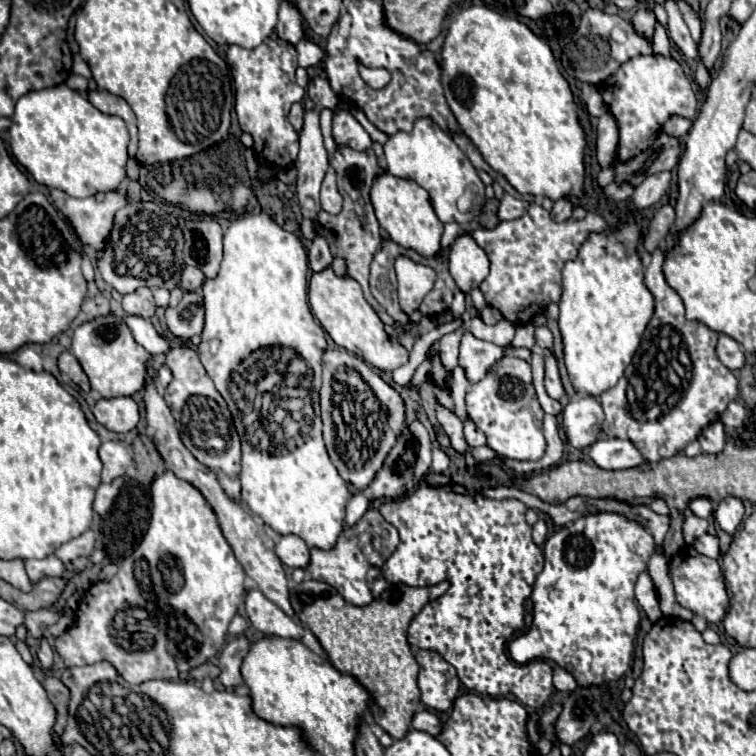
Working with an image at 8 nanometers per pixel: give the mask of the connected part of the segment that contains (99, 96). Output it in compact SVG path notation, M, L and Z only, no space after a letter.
M92 90L88 92L88 100L104 114L114 114L114 116L120 116L124 122L126 122L126 128L130 132L130 144L128 144L128 154L130 158L134 158L136 154L136 144L138 144L138 130L136 130L136 116L134 112L130 110L130 106L118 98L118 96L112 96L108 92L98 92L98 90Z

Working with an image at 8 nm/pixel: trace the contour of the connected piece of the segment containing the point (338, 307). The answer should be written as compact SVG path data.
M326 268L324 272L312 274L310 286L308 286L308 298L310 298L310 310L320 320L322 328L330 334L330 338L346 348L348 352L354 352L364 362L372 364L378 370L396 370L398 366L408 362L408 350L400 342L392 342L384 330L384 324L376 310L366 302L362 296L362 288L352 278L338 278L332 268Z

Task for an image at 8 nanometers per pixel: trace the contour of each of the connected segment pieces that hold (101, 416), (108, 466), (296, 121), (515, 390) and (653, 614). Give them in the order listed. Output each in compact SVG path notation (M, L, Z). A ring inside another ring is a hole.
M130 396L98 400L92 408L96 420L112 432L130 432L136 428L140 414L138 404Z
M104 442L100 446L98 454L104 464L104 470L102 470L104 484L124 476L124 472L132 466L132 456L128 454L128 450L120 442Z
M296 102L290 110L290 116L288 116L290 124L294 126L294 130L300 134L302 132L302 126L304 126L304 106L300 102Z
M504 356L502 362L494 364L490 374L472 384L466 394L468 418L476 424L478 430L486 434L486 444L498 456L510 460L530 460L536 462L546 450L546 440L542 436L542 416L544 410L538 404L530 364L514 356Z
M642 572L638 576L638 582L636 582L636 600L638 604L642 606L642 610L646 612L646 616L650 620L658 620L662 616L660 612L660 604L658 604L658 596L656 596L656 588L652 584L652 578L648 572Z

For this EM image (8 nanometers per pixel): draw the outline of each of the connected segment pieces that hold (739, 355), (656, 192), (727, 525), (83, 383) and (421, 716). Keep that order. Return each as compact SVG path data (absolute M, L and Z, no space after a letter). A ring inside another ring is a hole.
M722 334L722 336L718 338L716 356L718 356L718 360L720 360L726 368L730 368L730 370L738 370L738 368L742 368L744 362L746 362L740 344L738 344L734 338L726 336L726 334Z
M658 172L658 174L646 178L632 194L634 208L644 210L644 208L650 208L652 204L656 204L664 196L664 192L670 184L670 178L672 178L670 172Z
M724 498L724 500L718 504L714 516L716 516L716 522L720 524L720 528L722 528L724 532L734 534L734 532L738 530L738 526L740 526L742 518L744 518L742 500L738 500L738 498Z
M62 352L58 358L58 368L70 376L72 382L76 382L84 392L90 392L90 384L88 384L88 376L84 374L80 362L70 354L70 352Z
M424 710L424 712L414 714L414 718L412 718L412 728L422 730L422 732L428 732L428 734L434 736L434 734L440 732L440 720L438 720L436 714Z

